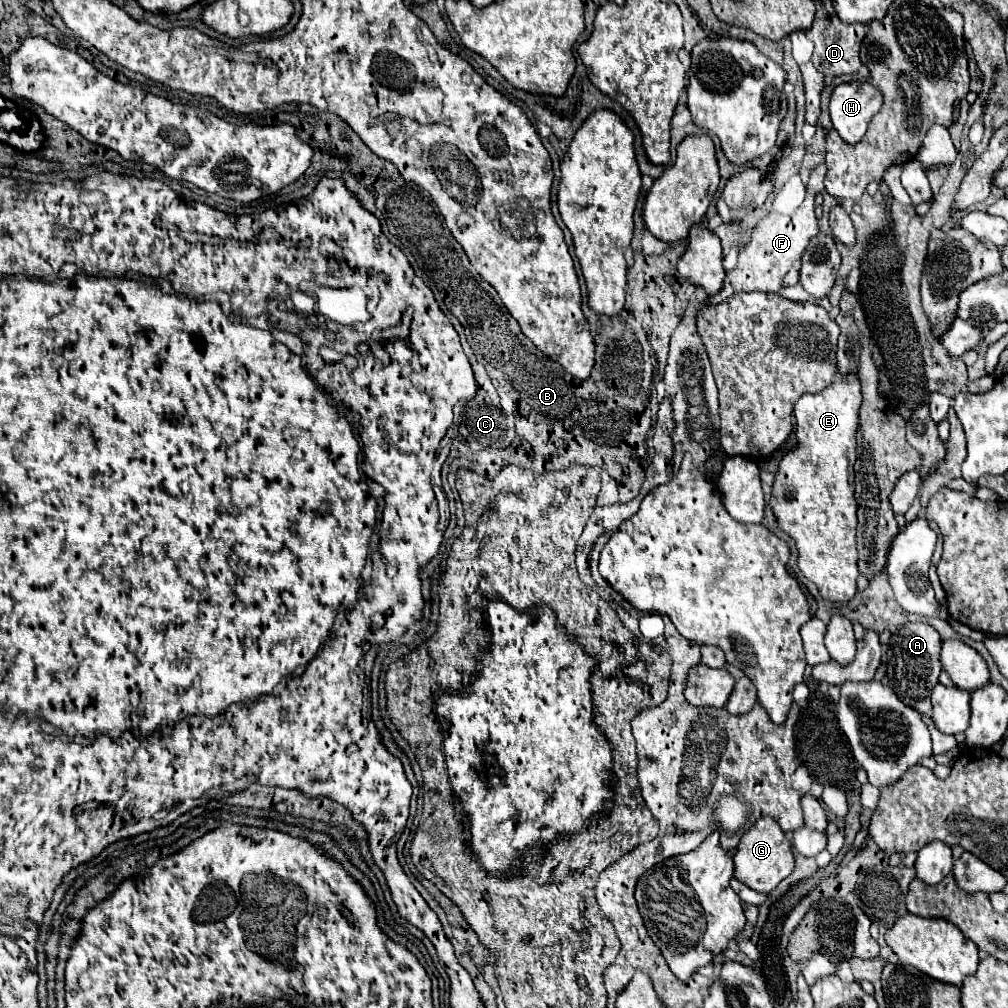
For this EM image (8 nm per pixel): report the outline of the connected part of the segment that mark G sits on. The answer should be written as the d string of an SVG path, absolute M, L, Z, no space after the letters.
M762 816L738 844L738 850L734 854L734 878L756 892L770 894L780 884L780 880L784 880L792 870L794 870L792 842L772 816Z

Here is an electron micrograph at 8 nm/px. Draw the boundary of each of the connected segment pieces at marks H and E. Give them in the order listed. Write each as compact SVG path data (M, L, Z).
M870 82L838 84L830 94L830 120L840 138L856 144L864 138L874 114L882 108L882 94Z
M838 376L828 388L818 394L804 394L794 404L796 416L796 448L792 448L778 464L772 484L770 508L776 516L776 526L796 540L798 568L818 586L822 598L830 602L848 602L856 594L858 550L856 550L856 498L854 498L854 462L856 462L856 428L860 408L858 376Z

